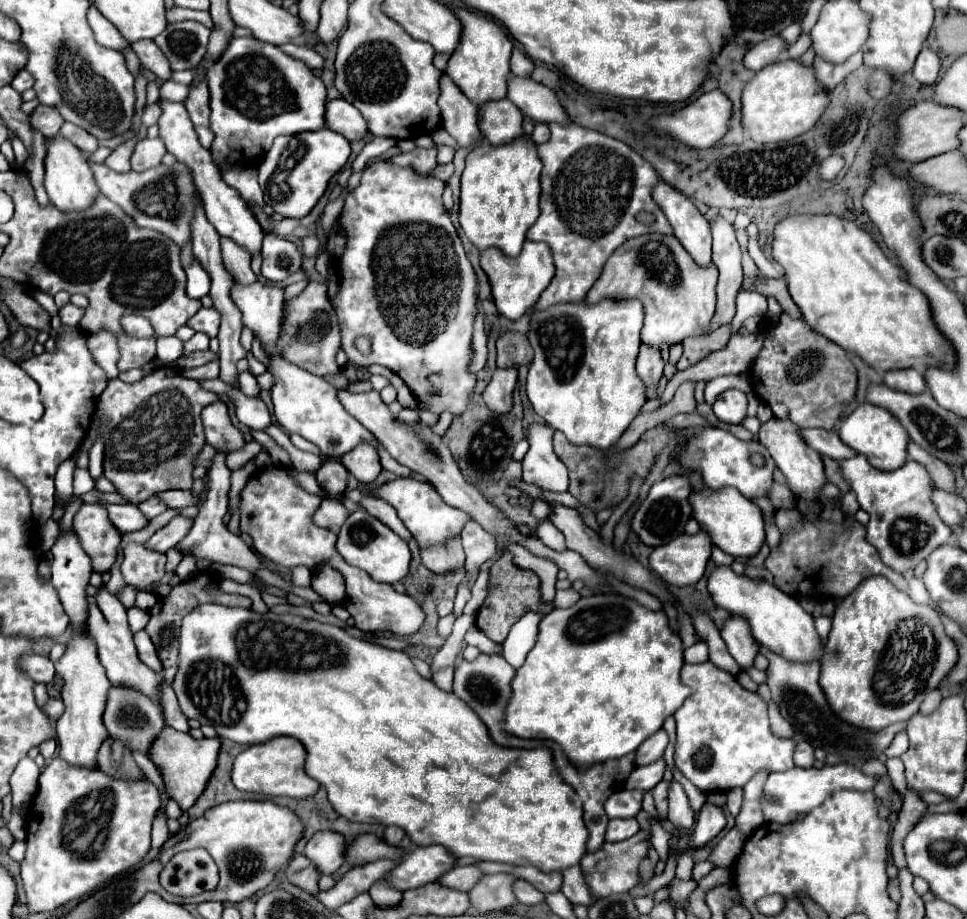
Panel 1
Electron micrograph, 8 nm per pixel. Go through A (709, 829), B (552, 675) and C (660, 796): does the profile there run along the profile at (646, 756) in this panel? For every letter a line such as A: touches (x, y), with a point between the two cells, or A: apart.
A: apart
B: touches (647, 738)
C: apart

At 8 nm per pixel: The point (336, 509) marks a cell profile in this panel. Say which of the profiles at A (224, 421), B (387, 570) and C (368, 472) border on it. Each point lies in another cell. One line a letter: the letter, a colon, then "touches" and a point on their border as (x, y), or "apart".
A: apart
B: touches (343, 523)
C: apart

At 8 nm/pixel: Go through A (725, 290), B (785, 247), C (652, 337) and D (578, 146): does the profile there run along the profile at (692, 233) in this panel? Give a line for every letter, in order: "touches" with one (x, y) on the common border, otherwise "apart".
A: touches (711, 239)
B: apart
C: touches (688, 252)
D: touches (661, 207)

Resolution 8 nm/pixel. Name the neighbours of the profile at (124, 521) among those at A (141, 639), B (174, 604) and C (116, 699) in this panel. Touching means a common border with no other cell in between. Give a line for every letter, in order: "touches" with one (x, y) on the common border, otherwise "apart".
A: apart
B: apart
C: apart

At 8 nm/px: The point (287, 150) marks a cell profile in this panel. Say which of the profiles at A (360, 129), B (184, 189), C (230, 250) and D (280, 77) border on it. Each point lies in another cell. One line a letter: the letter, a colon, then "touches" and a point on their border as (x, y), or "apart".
A: touches (337, 132)
B: apart
C: apart
D: touches (287, 135)

